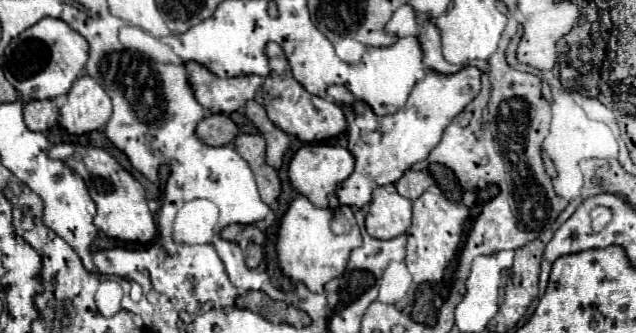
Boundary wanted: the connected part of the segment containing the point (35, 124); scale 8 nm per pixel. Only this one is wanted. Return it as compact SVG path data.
M29 100L25 104L25 124L29 130L45 132L57 124L59 108L53 100Z

